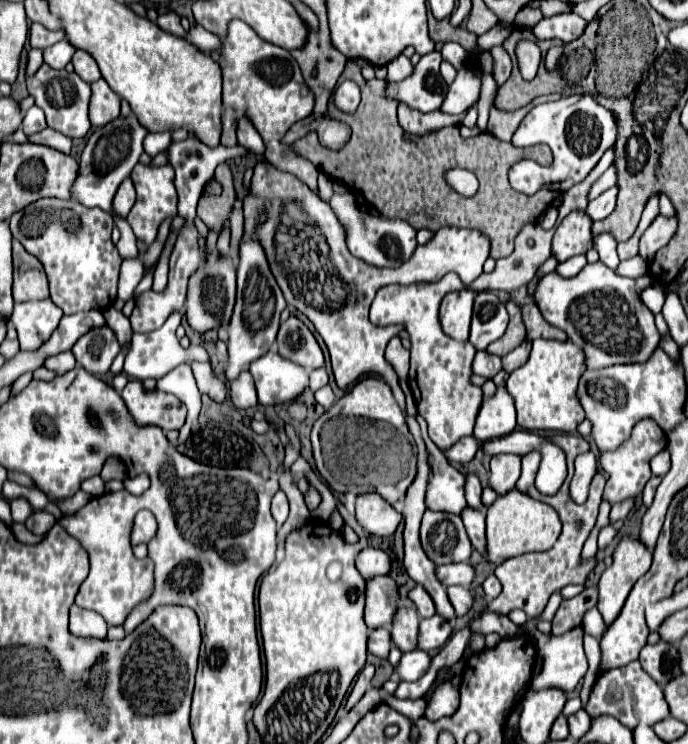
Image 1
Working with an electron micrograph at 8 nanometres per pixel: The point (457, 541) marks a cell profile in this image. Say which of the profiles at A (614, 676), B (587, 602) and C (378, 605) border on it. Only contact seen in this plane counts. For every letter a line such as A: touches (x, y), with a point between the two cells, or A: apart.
A: apart
B: apart
C: apart

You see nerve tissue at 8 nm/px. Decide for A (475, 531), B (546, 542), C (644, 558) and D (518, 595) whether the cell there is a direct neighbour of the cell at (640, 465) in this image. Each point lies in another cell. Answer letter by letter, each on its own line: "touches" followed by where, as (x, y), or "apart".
A: apart
B: apart
C: apart
D: touches (603, 489)

